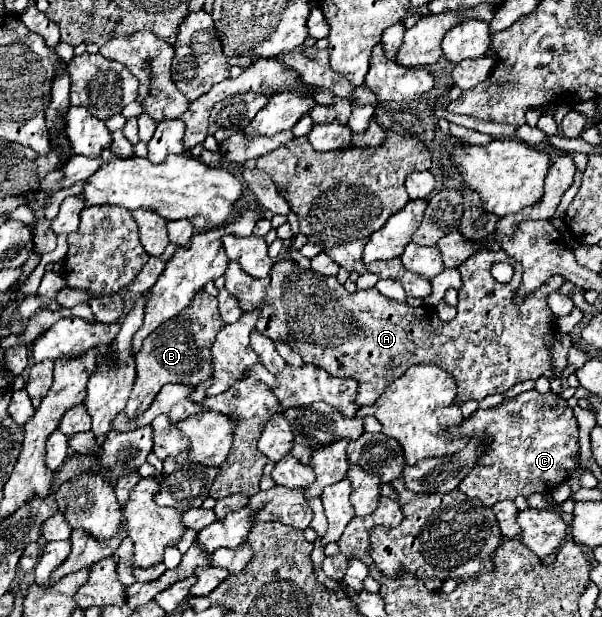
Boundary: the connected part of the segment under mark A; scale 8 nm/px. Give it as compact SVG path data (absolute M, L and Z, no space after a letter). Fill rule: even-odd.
M482 250L482 252L474 254L468 262L464 262L458 270L460 270L460 274L462 274L462 288L459 290L458 303L456 306L458 314L456 314L456 318L450 320L450 322L438 320L438 314L436 314L436 308L434 308L434 306L418 306L418 308L414 308L414 306L404 304L404 302L394 302L394 300L382 296L376 288L348 292L348 290L338 282L336 276L320 276L320 274L316 274L316 272L312 272L312 270L302 270L296 262L290 262L290 260L280 260L280 262L276 262L274 268L270 270L270 274L268 274L266 278L262 278L262 280L248 276L236 262L230 262L230 264L228 264L228 270L226 270L224 276L226 276L226 290L238 298L242 310L260 310L260 320L258 320L258 326L256 326L260 334L268 336L268 338L274 340L274 342L286 342L286 344L294 346L294 352L298 352L298 354L304 358L306 364L320 366L320 368L328 370L328 374L334 374L334 376L350 376L350 378L358 380L358 382L360 382L360 394L358 394L358 400L356 400L356 402L358 402L360 406L374 404L374 400L380 398L380 396L386 392L388 384L394 382L394 380L396 380L402 372L406 372L406 368L412 366L412 364L434 364L434 366L446 370L446 372L456 380L456 384L458 384L458 392L456 392L457 405L466 402L466 400L476 400L476 402L480 402L482 398L486 398L486 396L490 396L490 394L506 392L508 388L512 388L514 384L518 384L518 382L522 382L522 380L538 380L540 376L544 376L544 378L548 378L548 380L554 378L554 372L552 372L554 366L552 366L550 346L552 346L552 338L554 338L554 334L556 334L556 316L554 316L552 310L548 308L546 298L548 298L548 294L560 290L560 286L564 284L564 278L562 278L562 276L552 276L552 280L548 280L548 284L544 284L540 290L536 290L534 294L530 294L530 296L526 298L524 306L514 306L514 304L512 304L512 296L516 294L516 290L518 290L518 286L520 286L522 268L520 268L520 262L516 262L514 258L510 258L506 252L502 252L502 250L498 250L498 252L494 252L494 250ZM496 262L508 262L508 264L514 266L512 282L500 284L500 282L496 282L496 280L492 278L490 268L492 268L492 264L496 264Z

